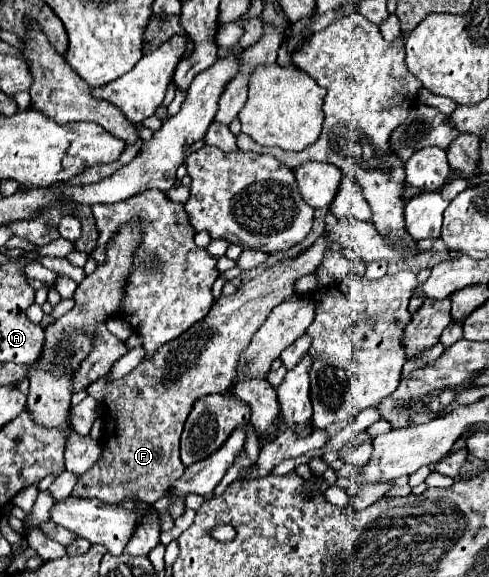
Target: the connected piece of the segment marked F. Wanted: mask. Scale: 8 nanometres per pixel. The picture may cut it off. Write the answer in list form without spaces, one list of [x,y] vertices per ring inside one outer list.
[[[323,233],[299,257],[279,261],[239,287],[235,295],[215,301],[205,319],[193,325],[193,329],[187,329],[177,341],[165,345],[153,361],[143,361],[121,381],[107,381],[103,377],[89,385],[89,397],[105,399],[105,453],[89,473],[81,475],[73,495],[97,497],[103,503],[119,503],[127,495],[137,495],[143,501],[155,503],[167,493],[185,473],[179,455],[179,437],[191,405],[203,395],[231,389],[241,353],[249,347],[251,337],[267,321],[273,307],[287,297],[295,297],[297,279],[315,273],[323,263],[325,251],[339,249],[343,249],[341,243],[337,245],[337,241],[331,241]]]

